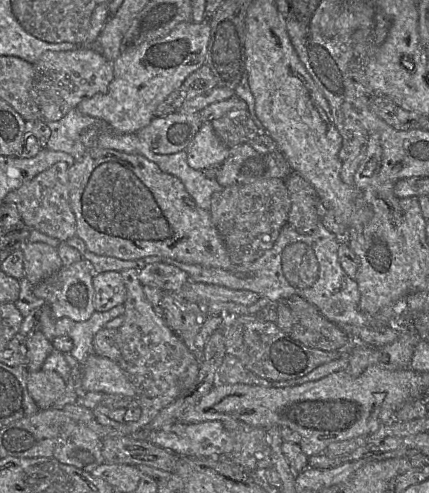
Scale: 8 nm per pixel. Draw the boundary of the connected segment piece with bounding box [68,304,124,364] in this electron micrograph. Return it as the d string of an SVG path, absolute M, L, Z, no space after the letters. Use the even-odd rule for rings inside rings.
M123 304L117 305L107 311L94 311L89 319L80 322L74 322L69 337L72 339L72 349L70 354L80 363L94 353L93 337L106 323L124 313Z

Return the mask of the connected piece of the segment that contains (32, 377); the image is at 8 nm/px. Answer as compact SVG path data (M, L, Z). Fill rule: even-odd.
M30 371L27 389L39 409L49 409L63 396L66 384L55 371Z

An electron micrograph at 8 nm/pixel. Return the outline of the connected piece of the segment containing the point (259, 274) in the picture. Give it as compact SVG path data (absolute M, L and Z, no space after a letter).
M321 222L310 234L300 234L286 223L271 249L249 264L234 265L233 270L188 264L161 256L148 256L136 260L99 256L90 252L83 240L76 235L65 242L79 251L82 258L91 264L94 273L121 272L124 269L139 271L146 264L160 262L185 271L191 281L233 290L251 291L268 298L272 303L278 303L283 299L298 295L315 306L326 319L337 325L351 324L361 328L369 325L370 317L359 309L360 292L357 282L345 273L339 262L337 252L341 241Z

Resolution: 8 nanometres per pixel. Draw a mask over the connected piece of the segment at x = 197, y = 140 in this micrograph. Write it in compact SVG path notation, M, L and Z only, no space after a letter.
M204 122L186 149L187 163L195 170L220 166L229 155L227 148L216 136L211 122Z

